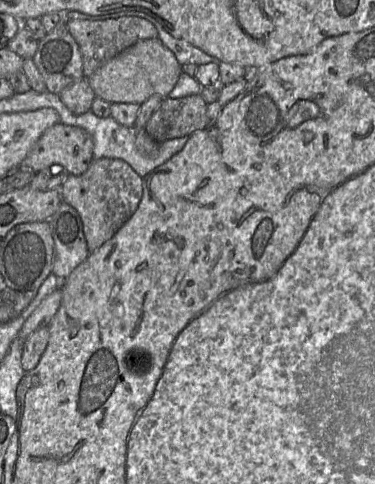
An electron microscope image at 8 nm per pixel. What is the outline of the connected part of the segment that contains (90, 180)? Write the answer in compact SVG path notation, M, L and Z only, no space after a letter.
M117 158L93 159L83 174L67 176L60 188L61 199L79 213L90 253L112 238L135 212L142 197L142 181L127 162Z

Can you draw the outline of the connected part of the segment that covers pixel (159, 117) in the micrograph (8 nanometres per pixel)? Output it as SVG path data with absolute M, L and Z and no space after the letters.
M200 94L166 97L152 113L145 130L159 144L189 136L208 126L207 105Z

